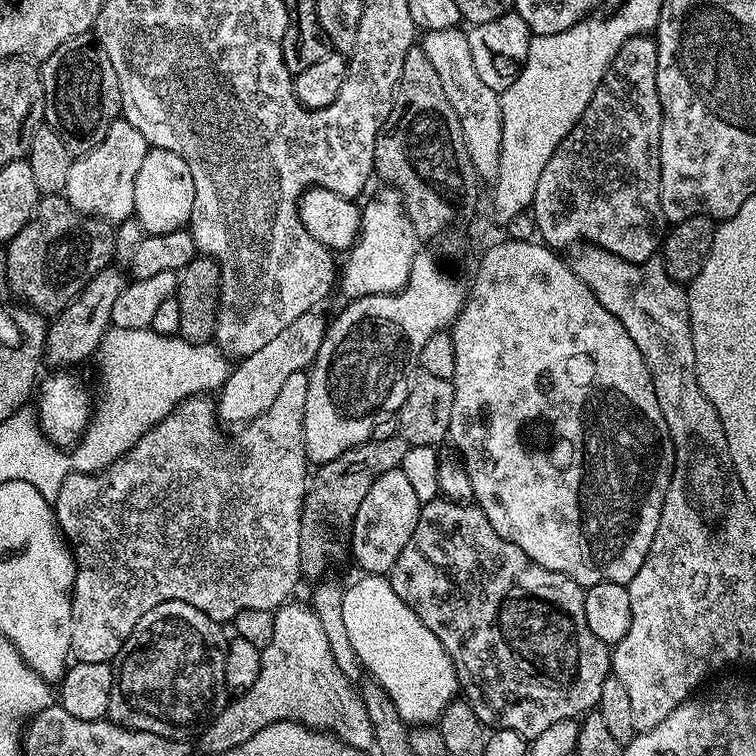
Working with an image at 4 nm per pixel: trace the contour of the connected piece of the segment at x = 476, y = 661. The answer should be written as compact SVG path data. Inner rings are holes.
M447 498L427 501L421 507L418 526L414 526L414 534L410 534L410 542L406 542L402 554L398 554L398 562L394 562L390 579L394 586L394 594L398 594L398 598L402 598L402 602L406 602L406 606L414 610L414 614L418 614L418 618L436 635L438 642L442 642L446 654L452 660L463 699L467 700L474 714L489 729L505 728L514 730L514 734L531 738L542 734L542 730L554 726L554 722L576 720L599 705L602 698L602 682L606 682L612 671L612 657L609 645L594 638L594 630L590 630L586 622L585 589L566 574L558 574L554 570L546 570L534 564L525 552L514 546L514 542L506 542L506 538L502 538L502 534L498 534L498 530L490 526L490 518L486 518L479 504Z

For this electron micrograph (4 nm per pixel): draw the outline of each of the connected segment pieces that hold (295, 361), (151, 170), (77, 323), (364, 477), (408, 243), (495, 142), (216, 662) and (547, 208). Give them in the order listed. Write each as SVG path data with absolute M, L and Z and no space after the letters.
M313 310L302 314L302 318L290 322L282 334L278 334L262 350L254 350L254 354L243 357L240 364L229 371L223 388L219 389L218 416L221 421L235 426L249 424L254 418L261 416L266 410L270 410L274 398L278 398L278 390L282 390L286 378L290 374L298 374L311 369L316 361L318 350L324 341L326 320L319 316L319 311Z
M149 147L138 178L134 178L134 218L149 236L170 234L184 228L192 219L194 210L194 178L190 178L190 166L178 154L170 150Z
M109 266L94 274L84 289L49 323L44 347L44 360L47 367L48 364L52 367L49 369L72 370L75 364L82 363L87 356L91 357L100 347L102 338L112 327L114 301L118 299L118 294L122 294L126 283L126 276L119 271L123 272L119 267Z
M399 434L382 441L371 439L315 469L306 496L309 501L320 500L324 512L304 510L300 514L300 570L305 577L323 577L331 564L349 559L352 523L354 514L358 514L358 506L362 506L362 498L366 498L370 486L374 486L382 474L400 467L409 447Z
M380 186L380 189L377 190L376 193L373 194L372 197L369 198L368 201L363 201L362 211L360 213L360 238L356 241L355 244L352 245L350 251L347 253L346 259L348 261L343 261L342 264L342 277L339 279L339 287L344 287L345 297L348 300L357 300L358 298L362 298L363 296L373 296L374 294L390 294L391 292L398 292L401 288L407 284L408 279L410 278L410 270L412 269L412 259L415 258L418 251L418 237L416 235L416 231L414 230L414 226L410 222L410 218L406 214L406 210L404 209L404 199L400 197L399 192L394 188L389 188L387 186Z
M451 28L423 33L422 47L426 58L430 58L430 63L434 65L434 70L438 70L442 90L446 90L446 98L450 98L450 106L454 106L454 114L458 114L458 122L462 126L462 138L466 138L466 150L470 154L470 162L474 162L477 177L481 181L495 181L502 154L500 93L490 90L490 86L486 86L482 78L478 78L478 70L474 70L474 60L470 58L467 31Z
M186 602L154 606L134 626L114 661L108 716L124 728L150 730L175 740L188 740L207 728L226 703L226 635L220 628L217 621Z
M651 35L631 36L623 46L618 50L618 54L612 59L612 64L606 70L606 74L602 78L602 82L598 86L598 90L594 94L594 98L590 98L590 106L586 106L586 110L582 114L582 118L574 126L574 130L570 130L570 134L566 134L566 138L558 146L558 150L554 150L554 154L550 158L550 162L546 162L546 170L542 170L542 178L538 178L538 190L534 190L534 202L530 209L530 213L535 220L536 231L539 239L547 244L553 250L564 250L567 244L579 245L581 242L587 242L589 245L597 248L605 248L614 254L618 254L618 258L626 258L630 262L646 262L653 259L657 255L658 249L661 247L662 240L658 235L656 237L656 220L661 219L660 215L660 123L662 122L662 106L658 98L658 90L656 89L656 75L658 74L658 50L656 49L656 41Z

